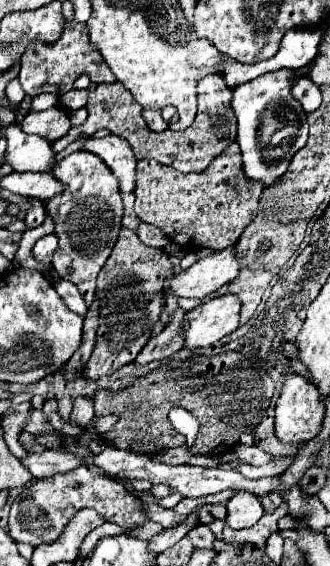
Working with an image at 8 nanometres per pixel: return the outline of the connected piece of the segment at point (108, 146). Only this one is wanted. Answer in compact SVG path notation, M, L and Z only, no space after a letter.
M107 135L103 139L87 139L83 145L85 151L99 155L113 175L119 179L121 193L135 191L135 173L137 173L137 159L133 157L133 149L129 143L117 135Z

